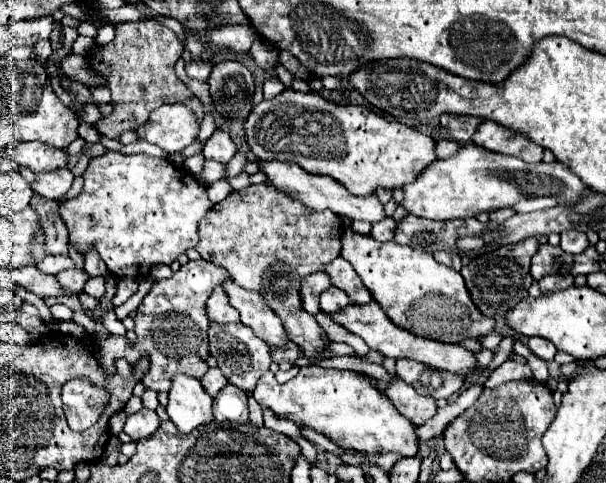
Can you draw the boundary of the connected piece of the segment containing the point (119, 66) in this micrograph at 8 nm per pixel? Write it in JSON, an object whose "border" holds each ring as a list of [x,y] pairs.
{"border":[[[142,19],[136,23],[114,25],[116,37],[108,45],[96,45],[88,53],[88,63],[108,79],[108,89],[112,91],[112,103],[116,105],[110,117],[102,117],[96,123],[100,135],[108,139],[120,139],[124,131],[140,127],[146,123],[150,113],[162,103],[186,103],[202,119],[200,101],[184,89],[184,83],[176,77],[174,65],[182,57],[184,47],[178,43],[174,31],[164,27],[160,21]]]}

